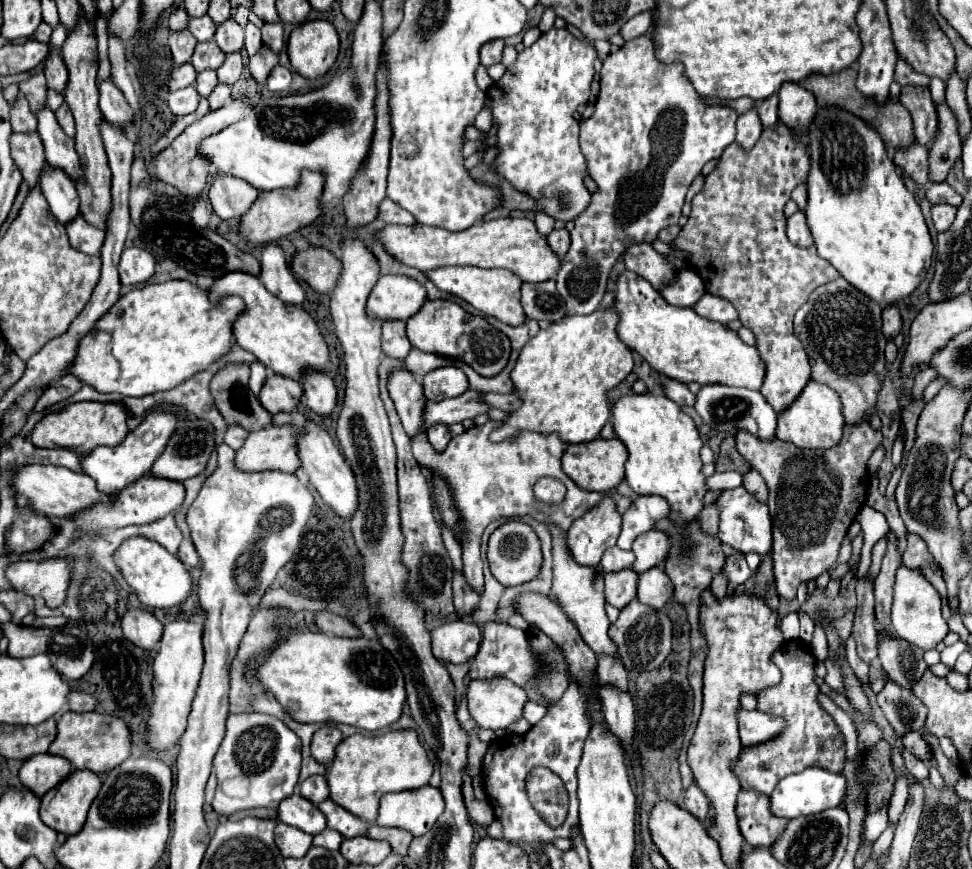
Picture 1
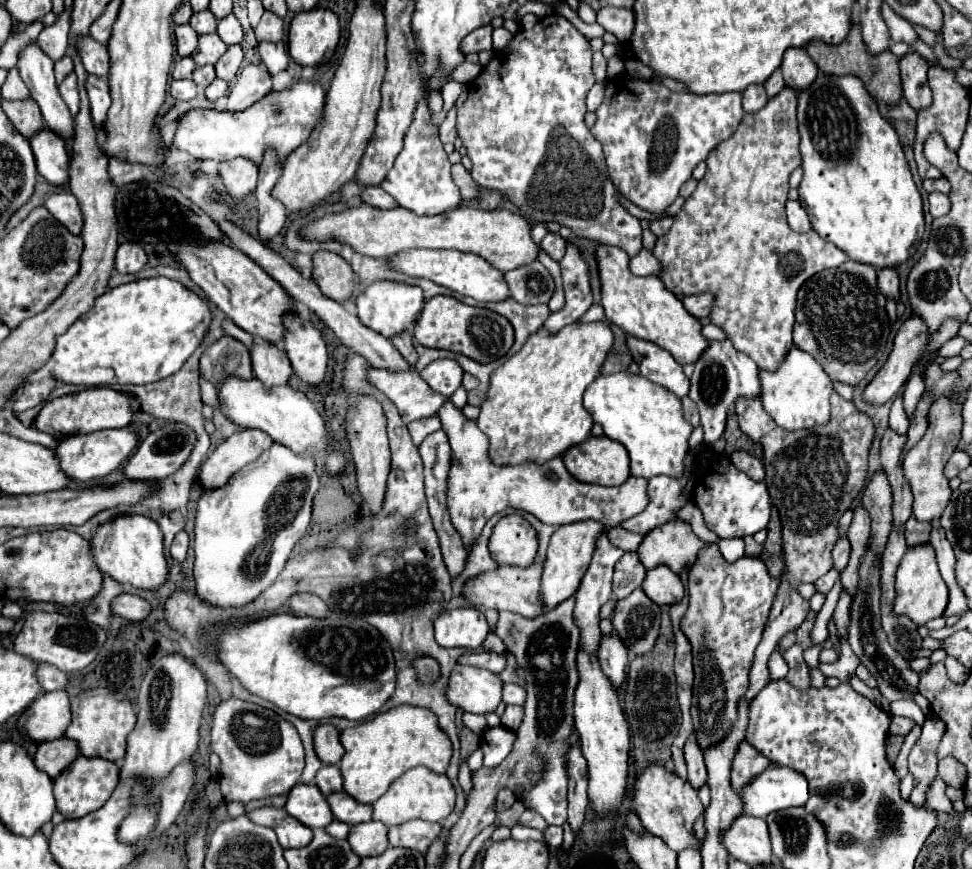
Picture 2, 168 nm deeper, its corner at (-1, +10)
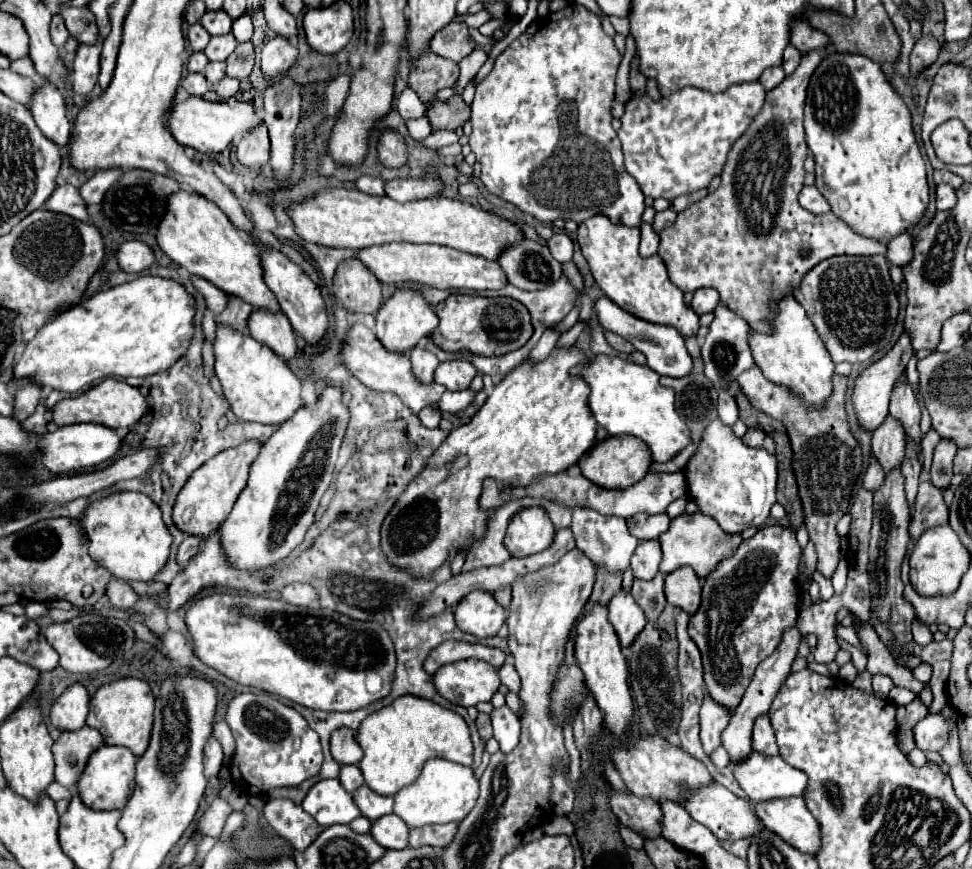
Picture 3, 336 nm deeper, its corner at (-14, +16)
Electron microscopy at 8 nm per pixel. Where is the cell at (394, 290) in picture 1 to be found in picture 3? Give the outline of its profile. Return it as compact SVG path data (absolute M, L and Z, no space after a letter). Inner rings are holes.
M400 290L390 300L384 302L380 312L376 314L376 336L388 348L396 354L410 354L412 348L420 342L420 338L430 336L432 330L438 326L436 312L424 302L424 298L418 292L412 290Z

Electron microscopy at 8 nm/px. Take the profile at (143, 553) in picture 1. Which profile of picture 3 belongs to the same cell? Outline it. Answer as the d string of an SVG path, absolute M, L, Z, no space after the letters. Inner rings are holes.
M116 492L92 502L84 510L78 524L84 532L84 540L88 542L90 558L100 566L108 568L116 576L110 580L106 588L110 604L120 610L130 610L138 600L138 594L126 582L130 580L150 582L154 574L162 570L170 554L172 536L168 534L168 528L162 522L160 508L148 496L142 496L138 492Z

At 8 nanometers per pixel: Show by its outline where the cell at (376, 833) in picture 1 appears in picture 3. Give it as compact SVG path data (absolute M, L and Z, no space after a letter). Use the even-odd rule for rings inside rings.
M456 822L438 824L438 826L426 826L426 828L412 828L410 830L410 846L412 848L418 848L418 846L444 848L454 838L456 832L458 832Z

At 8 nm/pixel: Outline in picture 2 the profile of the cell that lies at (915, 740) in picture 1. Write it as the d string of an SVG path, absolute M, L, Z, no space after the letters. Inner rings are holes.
M893 716L891 720L891 728L889 732L891 734L901 734L901 736L907 736L911 730L913 730L915 722L911 718L903 718L903 716Z

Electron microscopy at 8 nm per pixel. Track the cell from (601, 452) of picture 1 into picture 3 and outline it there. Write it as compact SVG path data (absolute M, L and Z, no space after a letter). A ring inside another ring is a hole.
M610 436L604 442L596 444L582 460L578 462L582 476L586 476L590 482L602 486L602 488L628 488L642 480L652 464L650 448L646 442L638 440L636 436Z

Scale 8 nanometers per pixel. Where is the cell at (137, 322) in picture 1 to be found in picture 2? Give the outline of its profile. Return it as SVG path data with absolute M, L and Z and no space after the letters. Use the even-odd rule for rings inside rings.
M155 276L145 280L135 280L113 290L107 290L97 298L95 306L75 320L75 324L57 338L57 346L49 362L45 364L55 380L67 384L85 386L113 386L113 384L151 384L161 378L173 376L195 348L203 342L211 326L209 304L195 292L185 288L181 282Z

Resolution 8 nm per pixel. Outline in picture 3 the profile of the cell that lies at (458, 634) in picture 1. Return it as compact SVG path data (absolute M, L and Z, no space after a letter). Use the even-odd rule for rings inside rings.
M486 590L468 592L458 602L454 616L456 616L456 624L460 630L478 638L496 636L502 624L506 622L504 606L500 606L494 600L494 596Z

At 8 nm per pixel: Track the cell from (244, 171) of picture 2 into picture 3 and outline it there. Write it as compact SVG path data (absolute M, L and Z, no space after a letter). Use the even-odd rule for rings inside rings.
M258 124L258 128L254 128L254 132L242 136L242 140L238 142L238 160L244 166L254 166L260 168L264 164L268 164L270 158L270 140L268 140L268 130L266 124Z

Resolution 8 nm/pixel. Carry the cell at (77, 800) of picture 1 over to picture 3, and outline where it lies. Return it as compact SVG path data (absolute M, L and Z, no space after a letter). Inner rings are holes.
M104 744L102 748L98 748L90 756L88 766L78 782L78 794L84 800L84 804L94 810L114 810L114 808L122 810L126 806L126 800L130 798L130 792L134 790L136 760L138 758L124 746L106 746Z

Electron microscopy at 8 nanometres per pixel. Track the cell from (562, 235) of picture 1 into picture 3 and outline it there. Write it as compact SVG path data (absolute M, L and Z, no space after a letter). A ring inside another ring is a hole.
M556 232L548 242L546 246L550 248L550 254L560 262L560 264L566 264L572 260L572 252L574 252L574 244L572 240L564 234L564 232Z

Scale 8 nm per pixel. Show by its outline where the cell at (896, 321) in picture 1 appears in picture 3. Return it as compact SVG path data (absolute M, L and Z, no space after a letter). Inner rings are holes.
M904 232L902 236L894 236L894 240L888 242L888 262L896 266L904 266L913 258L913 239L910 232Z

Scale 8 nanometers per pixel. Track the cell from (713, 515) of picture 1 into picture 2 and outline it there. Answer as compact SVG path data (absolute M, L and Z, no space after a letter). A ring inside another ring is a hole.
M717 544L701 548L695 564L689 568L689 608L681 620L681 630L693 646L695 686L691 716L701 750L723 742L733 722L737 722L737 706L745 690L749 690L753 654L761 642L777 584L779 580L769 578L759 558L741 558L729 564L723 560Z

